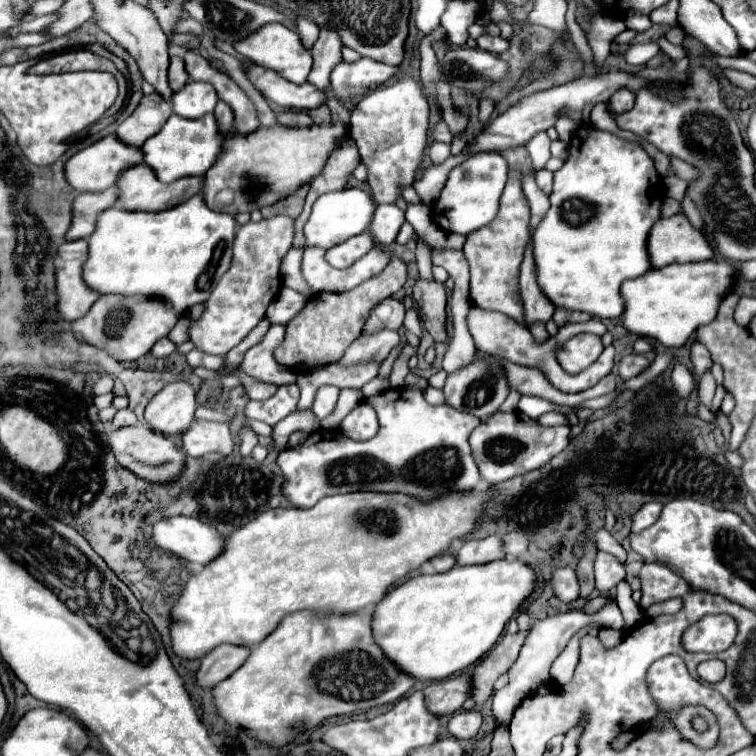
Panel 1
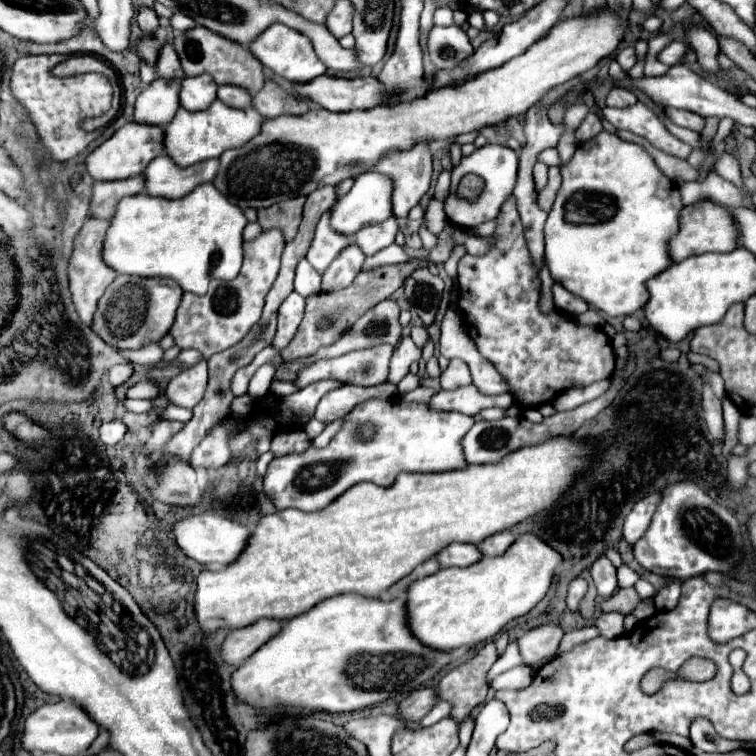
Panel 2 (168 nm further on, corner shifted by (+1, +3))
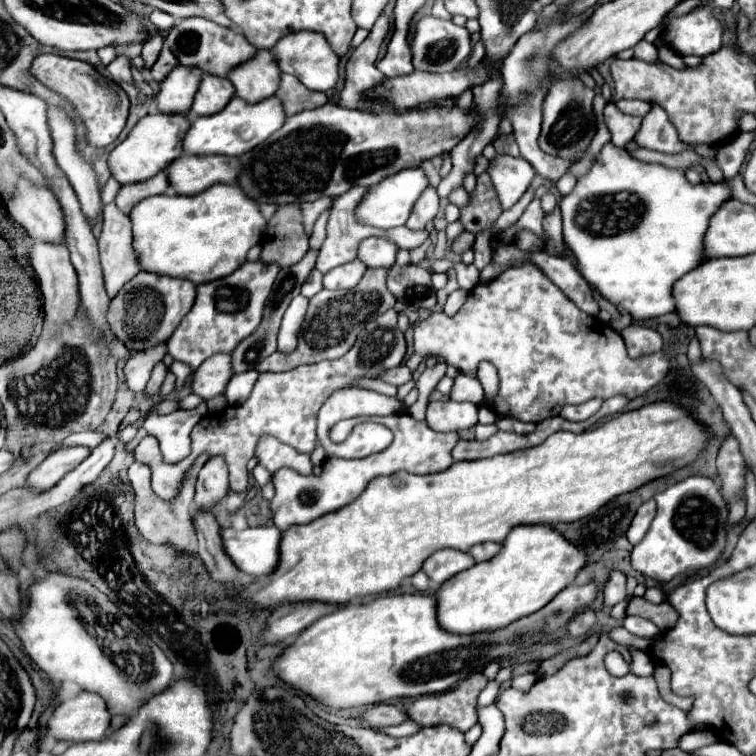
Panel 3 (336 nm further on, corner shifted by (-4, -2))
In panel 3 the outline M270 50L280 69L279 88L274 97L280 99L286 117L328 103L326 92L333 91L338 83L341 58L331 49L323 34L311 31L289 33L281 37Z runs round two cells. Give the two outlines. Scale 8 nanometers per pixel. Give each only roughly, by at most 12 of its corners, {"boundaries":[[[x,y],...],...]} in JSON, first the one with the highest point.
{"boundaries":[[[289,33],[270,50],[307,90],[337,85],[341,58],[323,34]],[[280,74],[274,97],[286,117],[328,103],[326,92],[307,90],[299,79]]]}

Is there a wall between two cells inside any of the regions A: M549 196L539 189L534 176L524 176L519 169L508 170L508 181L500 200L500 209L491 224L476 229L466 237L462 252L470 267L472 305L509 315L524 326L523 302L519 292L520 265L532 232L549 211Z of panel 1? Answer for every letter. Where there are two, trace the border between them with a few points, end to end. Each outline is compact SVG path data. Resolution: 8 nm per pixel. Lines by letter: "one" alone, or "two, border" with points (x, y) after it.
A: two, border (523, 175), (522, 190), (530, 209), (529, 227), (532, 231)

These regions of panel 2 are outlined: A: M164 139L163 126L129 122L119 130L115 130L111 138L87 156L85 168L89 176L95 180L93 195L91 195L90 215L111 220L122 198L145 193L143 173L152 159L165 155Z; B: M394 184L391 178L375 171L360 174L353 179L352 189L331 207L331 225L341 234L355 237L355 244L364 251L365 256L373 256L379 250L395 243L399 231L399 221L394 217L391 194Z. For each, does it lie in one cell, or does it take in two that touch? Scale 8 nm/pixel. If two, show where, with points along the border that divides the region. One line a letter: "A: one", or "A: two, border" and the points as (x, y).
A: two, border (142, 174), (139, 173), (123, 179), (95, 181)
B: two, border (393, 217), (388, 217), (378, 223), (368, 224), (352, 234)

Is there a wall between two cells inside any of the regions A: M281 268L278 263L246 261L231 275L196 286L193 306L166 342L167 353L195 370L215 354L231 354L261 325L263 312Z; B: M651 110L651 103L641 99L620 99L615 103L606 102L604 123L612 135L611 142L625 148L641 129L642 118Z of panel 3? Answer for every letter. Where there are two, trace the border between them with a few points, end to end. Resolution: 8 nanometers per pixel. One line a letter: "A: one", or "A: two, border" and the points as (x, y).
A: one
B: two, border (615, 103), (621, 111), (641, 118)

